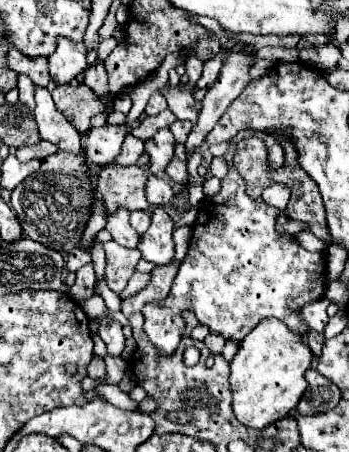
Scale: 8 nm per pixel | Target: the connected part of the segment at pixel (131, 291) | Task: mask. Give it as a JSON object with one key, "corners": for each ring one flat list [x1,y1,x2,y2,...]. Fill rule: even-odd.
{"corners":[[135,272,131,278,129,278,129,284,127,288,121,292,122,298,128,298,132,295,137,294,139,290,143,290,151,280,151,274,143,274,143,272]]}

